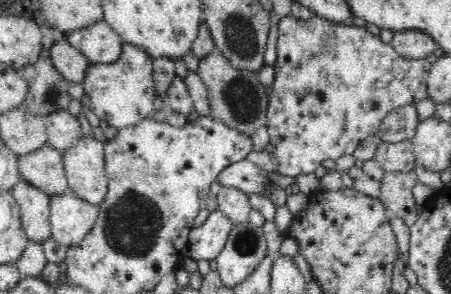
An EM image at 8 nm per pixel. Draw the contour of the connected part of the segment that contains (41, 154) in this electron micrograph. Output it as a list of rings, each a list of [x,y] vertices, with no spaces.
[[[48,144],[32,153],[19,156],[17,164],[21,179],[46,192],[49,196],[68,192],[69,185],[62,155],[63,152]]]

